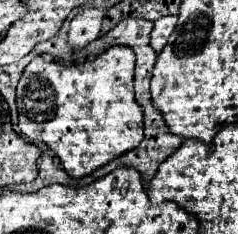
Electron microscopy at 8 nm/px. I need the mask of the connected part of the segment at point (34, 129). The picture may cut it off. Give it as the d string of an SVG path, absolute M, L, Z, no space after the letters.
M112 47L98 55L94 61L82 65L66 65L58 61L46 63L36 57L32 65L24 69L24 75L16 89L16 103L20 111L20 131L32 141L42 141L60 159L66 173L74 179L86 177L98 167L104 167L112 159L136 149L144 137L142 107L134 99L134 53L128 47Z

